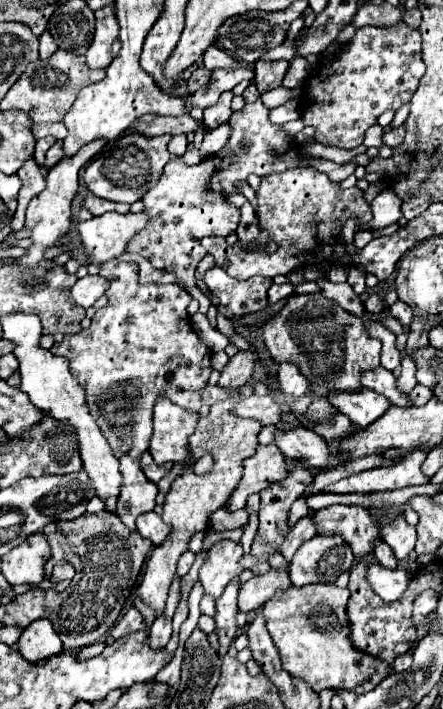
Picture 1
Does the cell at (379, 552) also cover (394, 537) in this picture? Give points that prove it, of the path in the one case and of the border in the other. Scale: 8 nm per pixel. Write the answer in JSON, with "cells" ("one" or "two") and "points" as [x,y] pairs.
{"cells":"two","points":[[383,541],[386,542],[386,544],[388,544],[390,548],[392,548],[392,550],[394,551],[394,556],[399,561]]}

